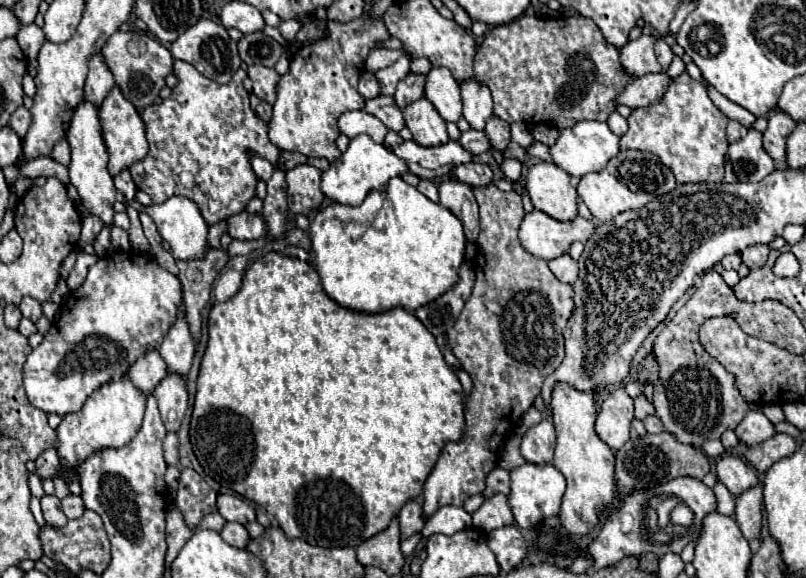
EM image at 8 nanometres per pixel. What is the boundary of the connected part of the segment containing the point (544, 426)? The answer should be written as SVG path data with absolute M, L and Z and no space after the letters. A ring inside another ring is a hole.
M543 418L539 424L531 426L521 440L521 456L527 462L545 464L553 460L555 450L555 428L549 418Z

